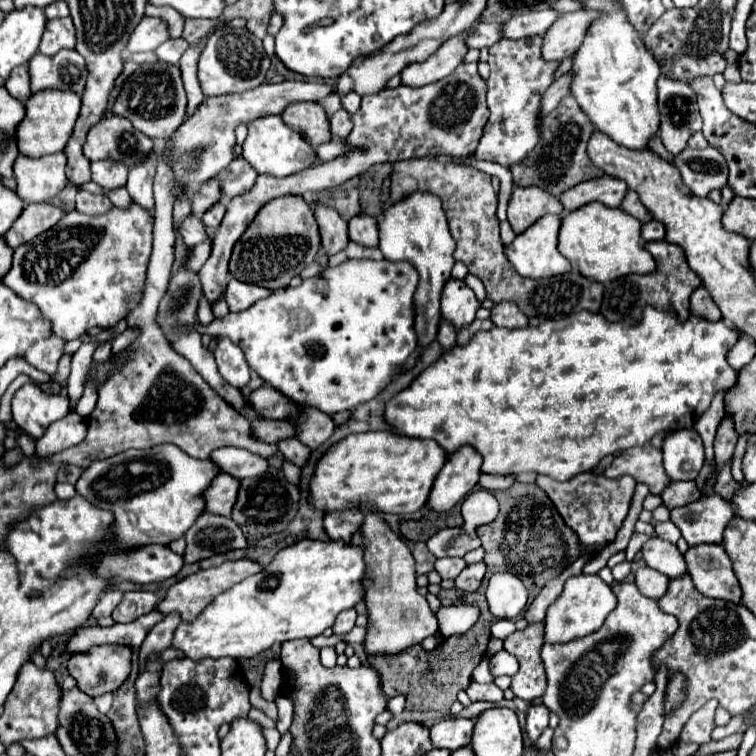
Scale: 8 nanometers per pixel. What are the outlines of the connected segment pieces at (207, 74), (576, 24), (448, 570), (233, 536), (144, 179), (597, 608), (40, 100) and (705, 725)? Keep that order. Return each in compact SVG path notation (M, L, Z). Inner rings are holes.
M222 28L214 32L200 56L198 62L198 82L204 96L222 96L234 92L246 92L262 82L266 82L266 74L270 68L270 58L262 48L262 40L254 38L246 28Z
M586 10L562 14L558 22L554 22L554 26L550 26L550 30L546 30L542 36L542 58L548 62L562 62L564 58L572 56L580 48L586 28L594 18L598 18L598 14Z
M440 558L434 562L434 568L442 578L456 578L464 570L466 562L462 558Z
M202 512L194 526L190 526L186 538L184 562L200 562L214 554L224 554L236 548L244 548L246 540L242 530L232 522L232 518L224 518L218 514Z
M156 154L148 156L142 164L132 166L126 184L126 190L130 192L132 200L144 210L150 210L152 216L154 216L154 196L152 196L154 172L156 172Z
M580 574L580 576L568 578L564 592L546 612L544 640L554 644L554 642L570 642L574 638L592 634L594 630L598 630L604 624L606 616L614 610L614 606L616 606L616 596L614 596L612 588L606 582L602 582L600 576Z
M42 90L28 98L26 118L18 126L18 148L24 156L42 158L46 154L62 152L78 118L80 112L80 96L74 92L60 92L60 90Z
M710 700L698 712L694 712L690 716L690 720L684 724L680 740L682 742L706 744L710 740L712 730L714 730L714 710L716 708L718 708L718 700Z

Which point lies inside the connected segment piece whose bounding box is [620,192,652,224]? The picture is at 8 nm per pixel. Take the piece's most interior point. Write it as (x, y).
(631, 204)

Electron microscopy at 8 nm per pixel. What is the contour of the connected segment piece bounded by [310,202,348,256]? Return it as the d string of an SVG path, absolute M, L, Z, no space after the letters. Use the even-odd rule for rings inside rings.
M310 202L310 204L320 226L322 248L332 256L348 244L348 222L334 208L322 202Z

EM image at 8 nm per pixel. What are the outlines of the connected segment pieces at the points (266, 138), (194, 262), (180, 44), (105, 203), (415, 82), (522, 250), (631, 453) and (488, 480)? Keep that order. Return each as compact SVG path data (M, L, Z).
M268 114L262 118L256 118L248 124L248 136L242 144L242 158L246 158L258 174L268 176L290 176L296 174L312 164L316 164L316 152L314 148L292 128L288 128L282 120L282 116Z
M208 230L210 238L206 238L206 242L200 242L196 248L192 248L190 252L190 260L188 260L188 268L198 272L202 268L202 264L208 260L210 250L212 250L212 230Z
M178 38L178 40L168 39L156 49L155 54L159 61L178 64L178 60L186 48L188 48L186 40L182 40L182 38Z
M78 192L76 196L76 210L82 214L90 214L90 216L98 216L104 214L106 210L110 210L112 204L104 194L88 194L88 192Z
M464 34L448 38L432 56L428 56L428 60L420 64L408 64L400 72L402 84L410 88L420 88L448 76L464 60L464 54L468 52L462 40L464 40Z
M542 216L536 224L532 224L526 232L518 234L514 242L508 246L506 256L516 268L516 272L524 278L548 278L570 272L570 262L558 252L558 230L562 224L562 216Z
M652 444L622 452L604 472L608 478L620 478L626 474L636 482L646 484L650 488L650 494L662 494L662 490L670 484L670 478L666 478L666 472L662 470L662 450L654 448Z
M480 476L478 486L484 490L506 490L514 484L514 476Z

